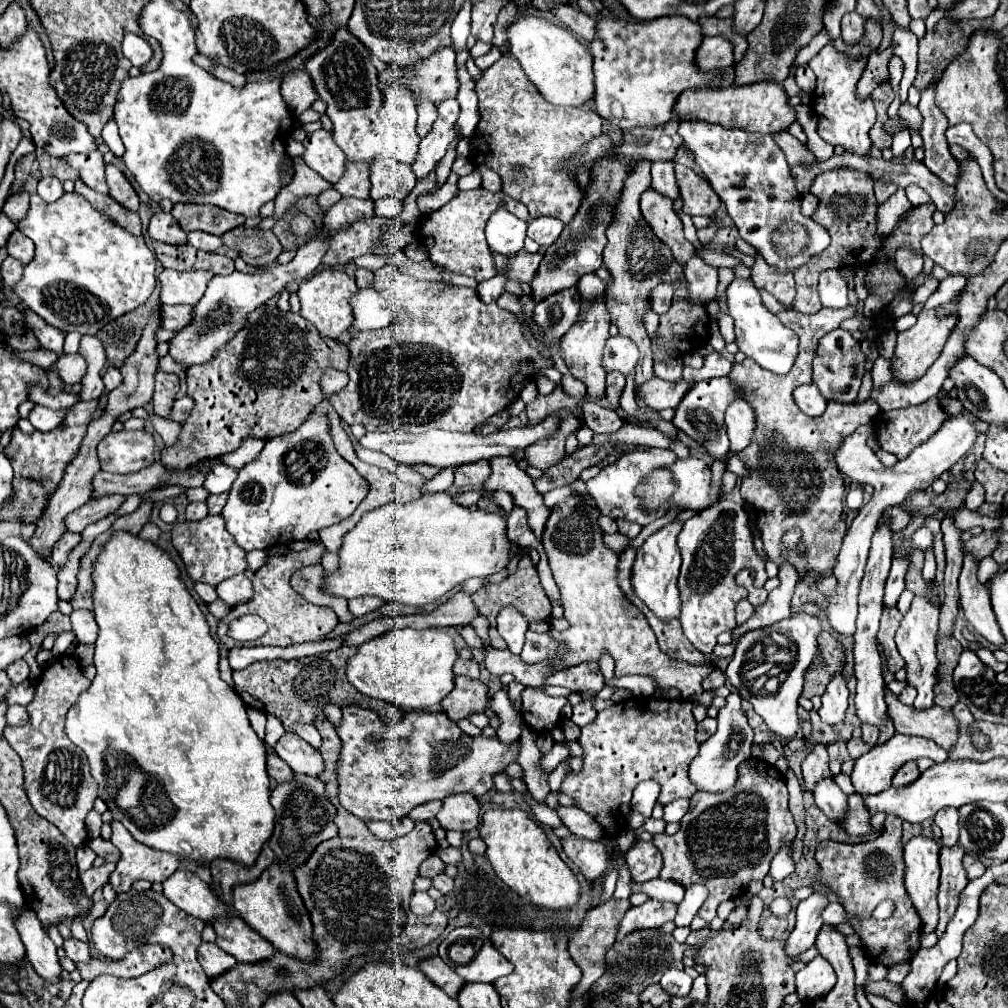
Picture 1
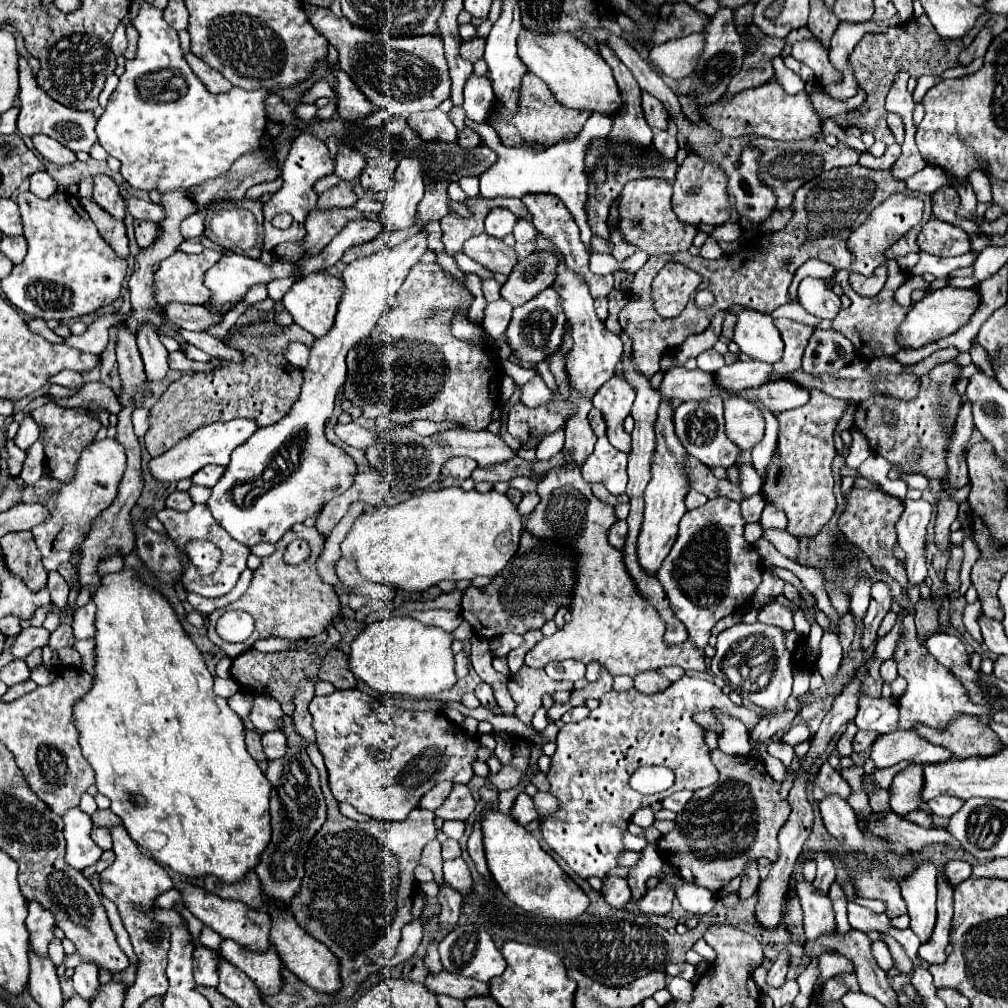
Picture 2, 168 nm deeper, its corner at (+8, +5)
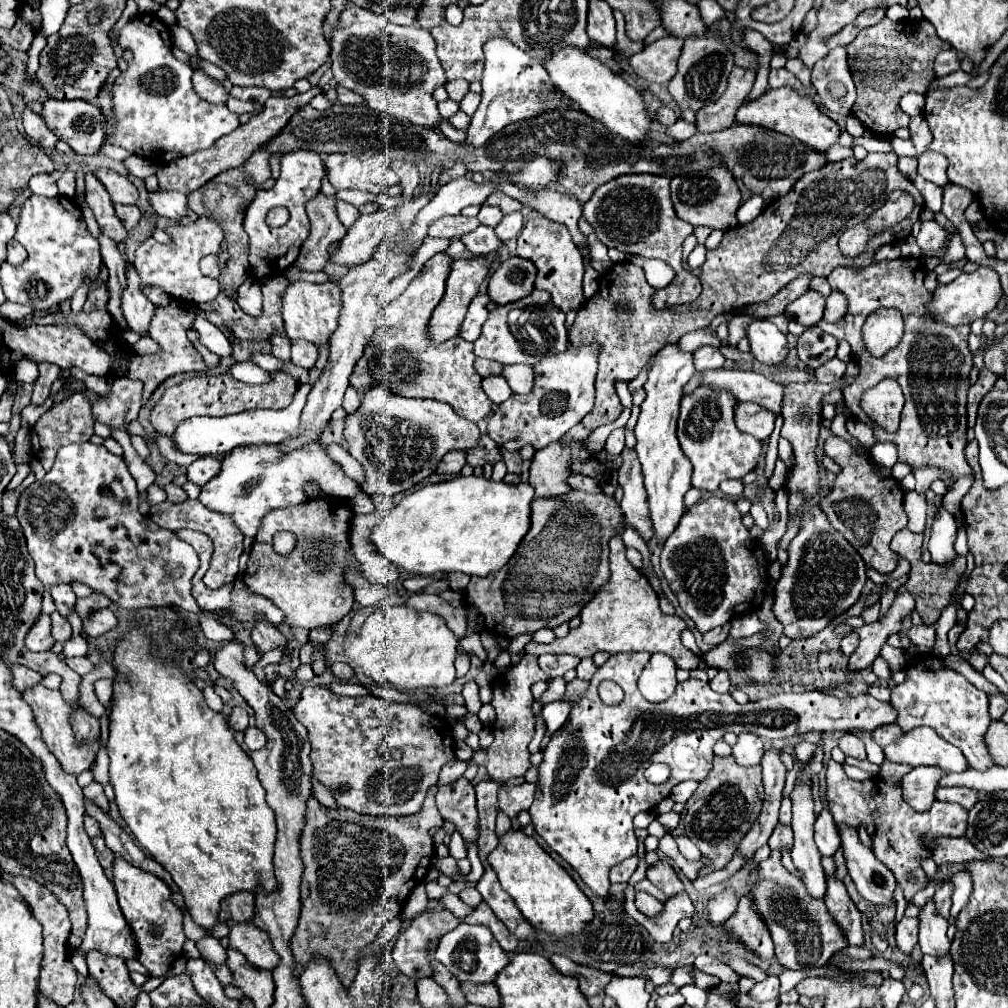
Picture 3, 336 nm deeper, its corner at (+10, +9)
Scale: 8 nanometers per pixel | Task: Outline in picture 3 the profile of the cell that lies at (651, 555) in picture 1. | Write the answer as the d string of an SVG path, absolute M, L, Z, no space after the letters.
M665 345L657 353L657 361L649 371L645 391L647 399L641 405L641 415L635 427L637 445L635 451L643 465L645 489L647 489L647 505L649 505L649 519L653 523L653 537L663 543L667 539L681 515L685 513L683 495L691 489L691 473L693 465L689 465L685 453L681 453L681 445L677 441L677 417L679 417L679 401L683 395L683 385L695 375L693 369L693 355L679 351L677 345Z

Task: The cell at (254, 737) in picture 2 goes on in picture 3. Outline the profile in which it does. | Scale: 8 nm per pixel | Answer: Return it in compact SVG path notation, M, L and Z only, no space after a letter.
M233 707L233 713L229 715L229 723L235 731L239 733L245 733L245 729L249 727L249 715L245 709L239 709L239 707Z

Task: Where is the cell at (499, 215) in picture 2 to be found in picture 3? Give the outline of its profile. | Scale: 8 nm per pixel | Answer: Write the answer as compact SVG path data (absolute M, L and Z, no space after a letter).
M481 205L481 211L479 211L479 221L487 227L495 227L497 223L501 223L503 219L503 213L499 207L487 207L487 205Z

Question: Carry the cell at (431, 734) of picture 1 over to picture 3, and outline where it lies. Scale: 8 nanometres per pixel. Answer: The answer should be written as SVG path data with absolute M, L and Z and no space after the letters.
M307 685L293 707L295 717L307 727L311 741L313 777L325 787L335 789L339 807L365 815L413 815L421 809L425 793L437 783L445 763L455 759L451 725L445 717L431 715L417 705L389 703L377 695L343 697L327 687Z

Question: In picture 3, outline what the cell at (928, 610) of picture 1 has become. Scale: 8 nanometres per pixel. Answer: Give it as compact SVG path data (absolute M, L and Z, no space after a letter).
M933 657L929 659L933 665L923 665L923 661L915 661L907 665L905 667L907 679L901 685L893 687L891 705L897 711L895 723L903 731L911 731L915 727L927 725L935 729L945 741L959 747L973 769L979 771L989 769L993 761L987 755L987 747L983 743L983 735L991 723L991 717L987 713L989 697L977 687L973 687L963 675L945 667L941 657L939 661L933 661Z

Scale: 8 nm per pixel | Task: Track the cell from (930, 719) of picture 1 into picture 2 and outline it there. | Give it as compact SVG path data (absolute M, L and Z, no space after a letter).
M959 717L947 733L939 733L937 729L915 729L921 737L927 737L931 743L951 749L957 759L967 757L991 757L1005 749L1005 743L997 737L997 733L977 721L975 717Z

